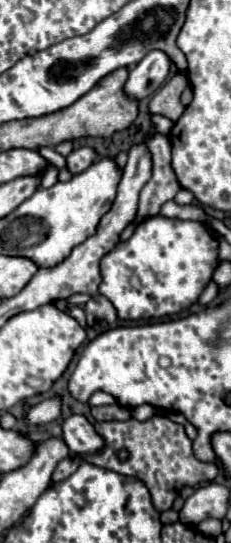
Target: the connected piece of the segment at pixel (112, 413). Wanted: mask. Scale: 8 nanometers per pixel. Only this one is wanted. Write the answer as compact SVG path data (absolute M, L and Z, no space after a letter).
M111 404L111 406L97 406L97 408L91 408L91 414L95 420L125 420L129 418L129 410L121 404Z

